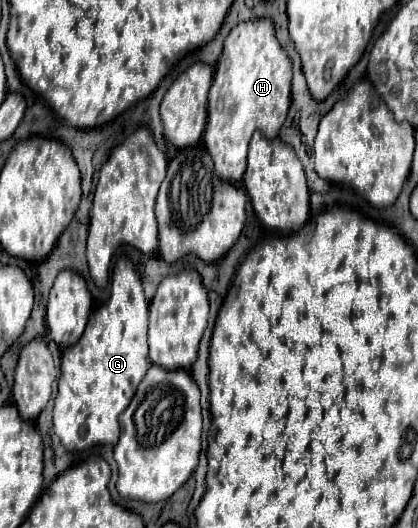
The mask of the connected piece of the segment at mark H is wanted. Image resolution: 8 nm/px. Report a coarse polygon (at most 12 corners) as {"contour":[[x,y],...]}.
{"contour":[[271,19],[231,29],[205,147],[239,183],[255,131],[279,135],[293,63]]}

